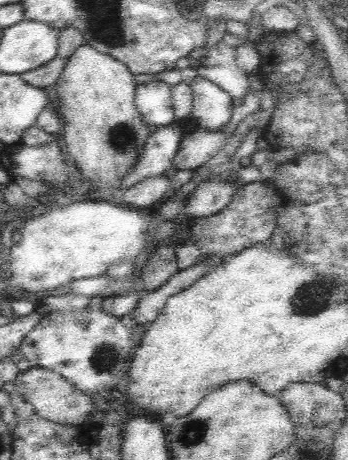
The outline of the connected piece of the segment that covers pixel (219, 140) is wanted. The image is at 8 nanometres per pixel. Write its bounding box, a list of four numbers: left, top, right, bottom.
[173,129,230,170]

